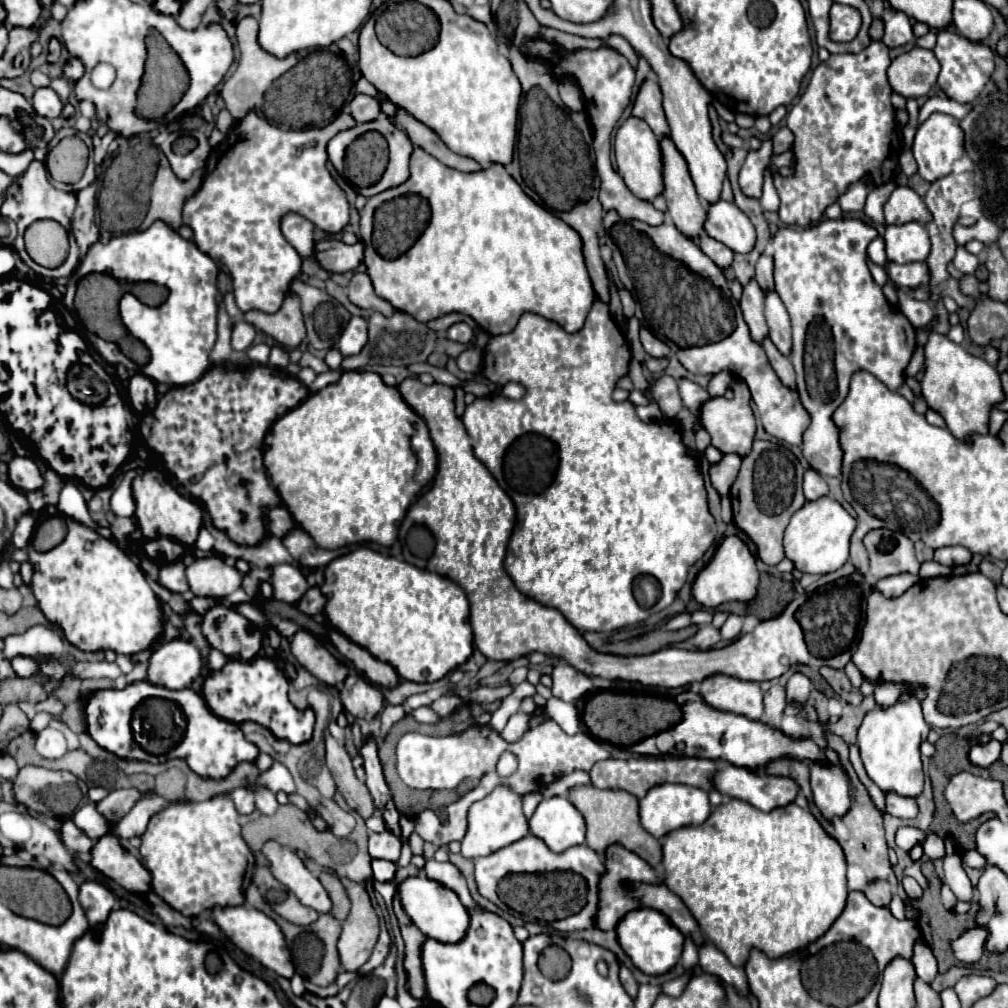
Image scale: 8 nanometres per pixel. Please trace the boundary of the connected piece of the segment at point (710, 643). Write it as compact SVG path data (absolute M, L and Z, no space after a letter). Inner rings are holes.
M707 624L707 626L701 626L699 632L691 640L693 640L693 644L699 650L709 650L709 648L713 648L721 640L721 636L719 636L717 628L713 628L711 624Z

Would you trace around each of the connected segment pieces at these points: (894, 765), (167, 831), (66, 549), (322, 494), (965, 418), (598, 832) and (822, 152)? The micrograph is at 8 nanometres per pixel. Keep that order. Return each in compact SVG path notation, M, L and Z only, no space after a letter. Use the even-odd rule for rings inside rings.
M911 696L907 702L897 702L891 708L873 708L859 726L857 746L867 770L867 776L883 790L899 796L917 798L923 792L923 766L919 746L927 740L929 726L923 720L919 700Z
M229 794L205 802L171 802L149 820L139 852L151 874L153 892L183 916L193 918L213 906L245 904L247 876L253 876L255 858L241 836L239 814Z
M71 518L67 520L67 526L69 526L67 540L63 540L53 550L35 552L33 548L27 548L29 562L33 564L31 590L45 618L51 624L57 624L73 646L85 652L115 650L117 654L131 656L141 650L147 650L163 628L161 628L161 604L151 586L147 584L145 574L113 540L99 536L95 530Z
M355 370L343 372L337 384L311 394L299 408L293 408L271 426L265 436L263 464L297 526L321 548L337 550L359 542L391 546L411 500L435 476L437 452L423 418L407 408L399 390L383 384L375 372Z
M931 332L925 344L925 372L921 378L921 394L927 406L939 412L953 436L965 440L969 434L987 434L989 410L1003 400L1003 390L997 370L983 358L971 356L947 336Z
M573 786L569 788L569 800L585 818L587 824L585 844L593 848L597 854L603 856L605 848L617 842L627 850L639 854L651 866L657 866L661 862L663 856L661 842L653 838L649 832L645 832L643 826L639 824L639 800L633 794L625 790L599 790L595 786Z
M883 42L869 44L859 54L831 54L821 62L799 98L799 102L787 114L787 128L795 134L795 174L791 178L775 178L775 188L781 198L779 220L785 226L809 226L823 218L825 208L837 202L847 188L861 178L873 176L871 182L881 186L891 182L899 172L901 154L901 132L895 122L895 108L891 104L891 86L887 82L887 68L891 64L889 48Z

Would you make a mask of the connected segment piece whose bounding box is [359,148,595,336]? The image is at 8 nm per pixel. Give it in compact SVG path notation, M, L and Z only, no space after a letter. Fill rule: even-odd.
M415 148L411 154L409 180L368 198L360 215L359 239L365 244L363 262L377 296L383 296L395 310L407 312L419 322L429 322L439 316L459 312L471 316L487 334L497 336L511 332L521 314L533 312L557 322L567 332L577 332L595 300L595 290L583 264L581 244L575 230L567 228L563 220L531 200L501 164L493 164L483 172L465 174L441 164L423 148ZM409 192L427 198L431 206L431 222L421 234L421 240L417 240L407 254L395 260L383 260L371 246L375 208Z

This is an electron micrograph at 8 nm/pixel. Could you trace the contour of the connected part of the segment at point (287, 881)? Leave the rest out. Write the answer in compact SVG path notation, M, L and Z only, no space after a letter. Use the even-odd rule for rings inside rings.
M269 840L261 852L269 860L269 870L271 874L287 886L303 906L309 906L317 912L329 912L331 910L331 900L325 892L325 888L319 884L319 878L313 876L305 864L297 858L295 852L289 848L277 844L275 840Z

